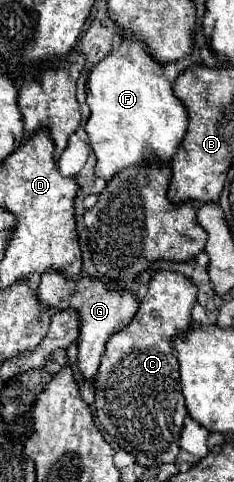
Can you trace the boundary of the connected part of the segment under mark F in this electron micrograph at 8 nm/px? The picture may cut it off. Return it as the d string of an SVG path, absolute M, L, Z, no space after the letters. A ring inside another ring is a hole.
M123 38L117 50L113 50L107 58L103 58L99 64L93 66L87 82L87 104L91 108L91 116L85 124L85 132L97 158L95 176L107 182L121 170L131 166L143 166L153 162L169 164L187 132L185 108L173 96L171 84L163 76L163 68L159 68L157 62L149 58L145 46L141 46L141 42L133 38Z

